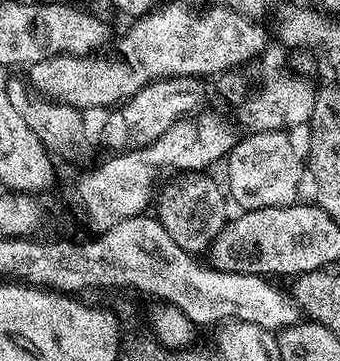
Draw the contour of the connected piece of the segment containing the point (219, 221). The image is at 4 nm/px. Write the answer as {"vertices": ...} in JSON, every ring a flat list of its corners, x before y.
{"vertices":[[201,171,179,173,171,177,175,179,169,180,167,184,164,182,157,191,157,217,161,225,165,225,169,237,173,237,181,249,192,253,206,252,229,218,229,203,224,188,220,184,219,188,209,176]]}

